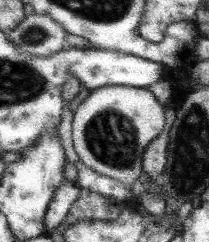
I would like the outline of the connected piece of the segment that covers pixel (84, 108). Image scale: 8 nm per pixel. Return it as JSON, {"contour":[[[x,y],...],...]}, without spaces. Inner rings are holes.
{"contour":[[[105,86],[91,89],[72,113],[72,148],[78,160],[91,171],[115,179],[131,190],[133,181],[141,175],[143,150],[164,126],[164,106],[155,99],[147,88]]]}

